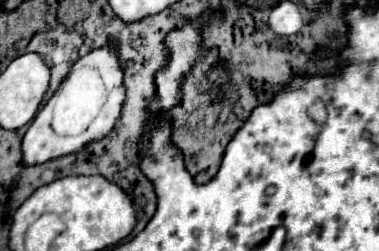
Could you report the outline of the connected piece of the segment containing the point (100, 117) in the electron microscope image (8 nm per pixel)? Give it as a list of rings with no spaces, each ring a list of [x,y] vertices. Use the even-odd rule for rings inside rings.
[[[97,48],[91,54],[83,56],[71,68],[69,76],[61,82],[59,90],[39,110],[29,130],[25,132],[21,144],[23,166],[43,164],[47,160],[77,152],[93,140],[101,140],[113,130],[121,114],[123,100],[125,100],[123,70],[117,60],[117,54],[111,48]]]

